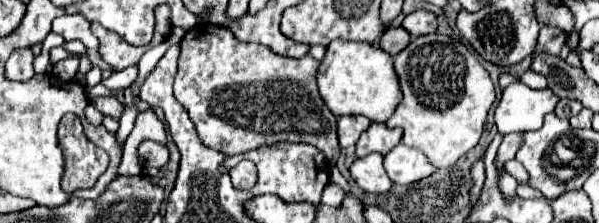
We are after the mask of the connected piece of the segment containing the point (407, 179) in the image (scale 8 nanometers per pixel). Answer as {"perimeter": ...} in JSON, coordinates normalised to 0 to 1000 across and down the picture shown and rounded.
{"perimeter":[[[666,641],[653,686],[643,695],[643,767],[656,821],[683,830],[726,776],[726,749],[703,677]]]}

